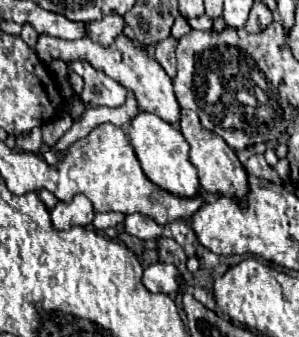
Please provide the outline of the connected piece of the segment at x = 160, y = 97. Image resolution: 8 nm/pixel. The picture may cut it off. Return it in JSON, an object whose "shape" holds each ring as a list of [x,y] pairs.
{"shape":[[[120,34],[114,40],[114,44],[106,46],[106,48],[92,42],[92,40],[88,40],[88,38],[80,38],[80,40],[70,42],[70,40],[60,40],[60,38],[52,38],[52,36],[38,36],[34,52],[44,64],[48,64],[50,60],[56,60],[56,58],[62,58],[66,62],[84,58],[94,68],[98,68],[106,76],[110,76],[112,80],[116,80],[122,86],[126,86],[128,90],[132,90],[138,104],[140,104],[140,110],[152,112],[152,114],[160,116],[164,122],[170,122],[170,124],[176,124],[180,120],[180,106],[176,102],[170,76],[162,70],[162,66],[150,54],[146,54],[146,50],[144,50],[144,46],[140,42],[130,40],[124,34]]]}

